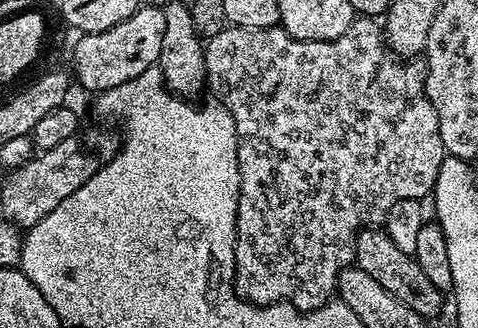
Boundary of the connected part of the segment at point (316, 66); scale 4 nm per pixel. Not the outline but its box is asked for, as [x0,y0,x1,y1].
[205,16,448,312]

